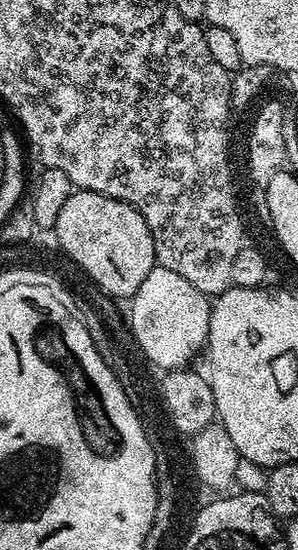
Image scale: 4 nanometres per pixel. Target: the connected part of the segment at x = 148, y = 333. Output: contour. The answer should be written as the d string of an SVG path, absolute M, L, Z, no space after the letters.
M156 266L142 280L142 288L132 295L132 322L130 331L136 340L141 353L154 367L161 366L161 371L179 370L187 367L196 353L205 349L210 324L209 295L198 292L190 280L170 272L170 268Z

